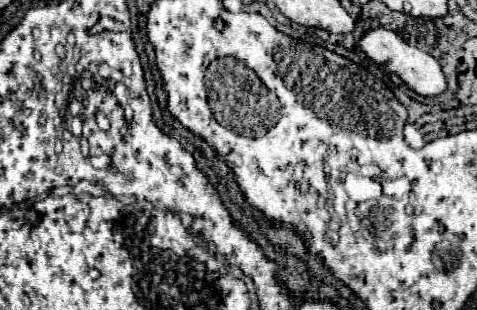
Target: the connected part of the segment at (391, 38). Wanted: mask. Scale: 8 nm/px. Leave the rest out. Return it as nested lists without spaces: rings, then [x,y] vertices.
[[[383,27],[371,29],[371,31],[367,31],[367,33],[361,37],[359,45],[361,45],[363,53],[365,53],[369,59],[373,59],[375,63],[385,65],[389,71],[397,73],[397,75],[403,79],[403,83],[405,83],[409,89],[413,89],[417,95],[435,97],[435,95],[441,95],[441,93],[447,91],[447,77],[445,77],[445,73],[443,73],[443,69],[441,69],[441,63],[439,63],[435,57],[431,57],[429,53],[425,53],[425,51],[417,49],[417,47],[411,47],[409,43],[405,43],[403,39],[399,39],[393,31],[383,29]]]

